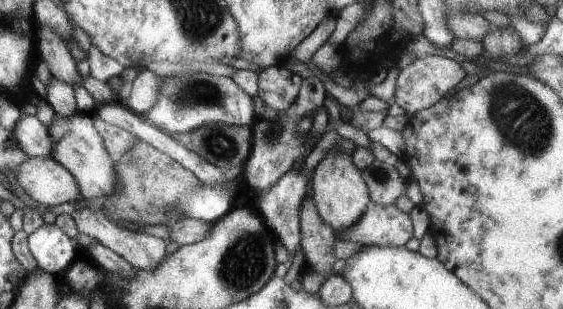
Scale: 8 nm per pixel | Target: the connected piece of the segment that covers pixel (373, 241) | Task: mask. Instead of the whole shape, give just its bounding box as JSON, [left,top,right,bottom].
[335,201,413,246]

